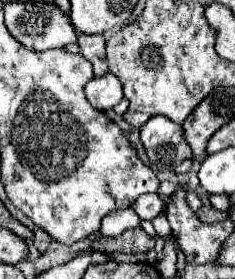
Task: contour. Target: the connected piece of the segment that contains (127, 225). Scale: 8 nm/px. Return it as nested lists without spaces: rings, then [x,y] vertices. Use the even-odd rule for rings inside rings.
[[[133,207],[111,211],[103,223],[101,223],[101,235],[119,235],[125,229],[133,229],[139,225],[139,215],[133,211]]]

